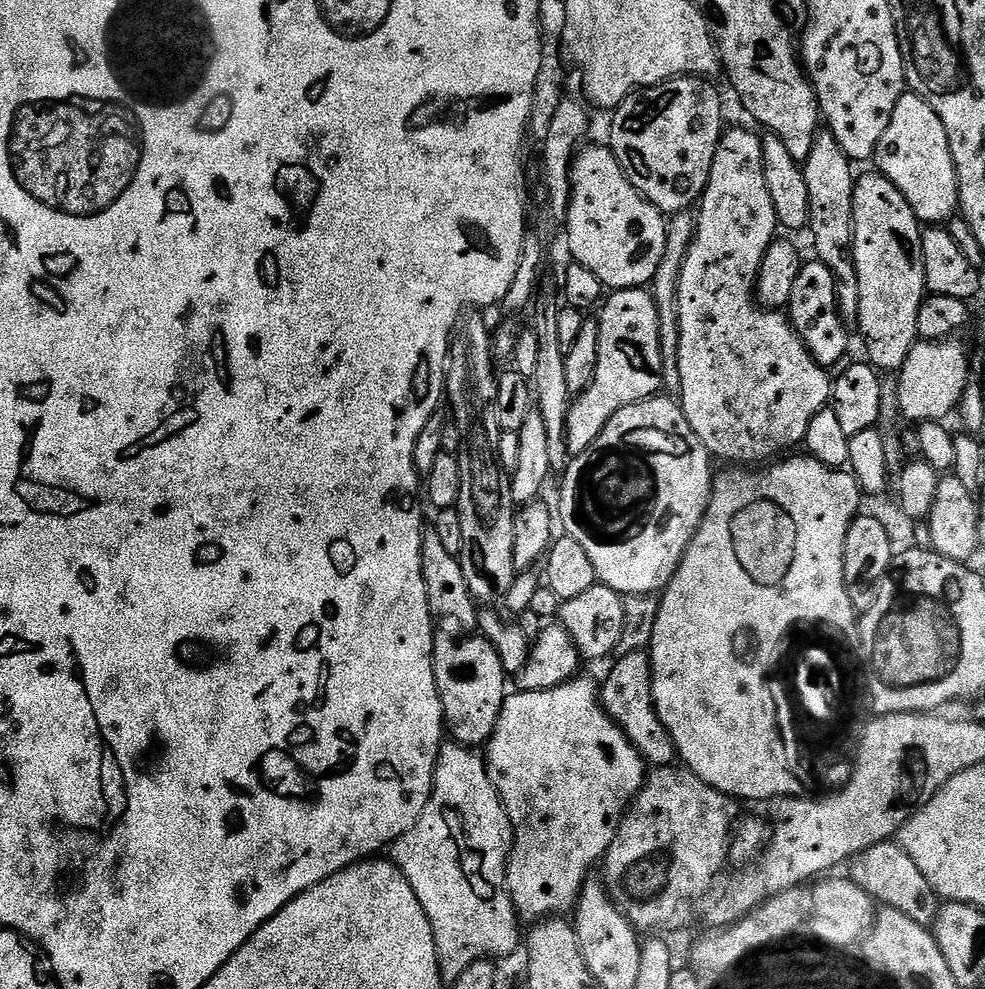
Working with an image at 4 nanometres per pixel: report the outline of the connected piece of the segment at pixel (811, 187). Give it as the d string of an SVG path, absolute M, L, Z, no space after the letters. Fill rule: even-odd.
M817 131L810 154L802 162L808 195L808 227L812 244L816 247L815 259L830 270L836 280L838 308L845 317L855 317L858 302L858 278L852 261L852 186L853 161L836 142L832 132Z

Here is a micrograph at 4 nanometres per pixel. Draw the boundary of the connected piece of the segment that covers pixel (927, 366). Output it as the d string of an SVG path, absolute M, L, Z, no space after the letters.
M959 339L926 340L913 344L906 362L898 373L898 401L901 402L901 414L905 421L913 420L913 425L925 424L928 420L947 421L947 416L961 403L964 389L969 387L968 352L959 344Z

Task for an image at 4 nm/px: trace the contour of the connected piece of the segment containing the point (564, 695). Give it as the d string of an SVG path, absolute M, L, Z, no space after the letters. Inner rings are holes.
M577 675L575 678L550 690L542 690L541 692L516 690L513 691L513 696L512 693L505 695L500 717L486 745L486 763L492 788L504 806L507 823L511 827L512 824L516 827L516 837L513 840L511 837L510 855L506 860L506 891L509 898L512 899L512 905L516 908L521 921L538 922L543 918L552 918L557 914L564 914L567 908L569 911L575 905L580 890L586 882L584 875L587 874L588 867L595 860L597 863L603 857L604 851L608 849L608 843L612 840L614 831L614 818L624 815L628 805L632 803L633 797L639 792L646 779L646 761L644 757L629 743L628 736L605 712L600 702L600 690L597 681L594 682L590 677L584 675Z

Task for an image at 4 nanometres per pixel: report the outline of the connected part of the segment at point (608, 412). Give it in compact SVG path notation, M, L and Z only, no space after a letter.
M647 287L613 291L603 301L600 314L598 366L594 370L594 378L588 389L579 393L568 406L564 442L569 457L581 456L590 450L606 422L610 422L618 410L657 395L661 391L660 375L666 371L658 339L658 308L653 293Z

